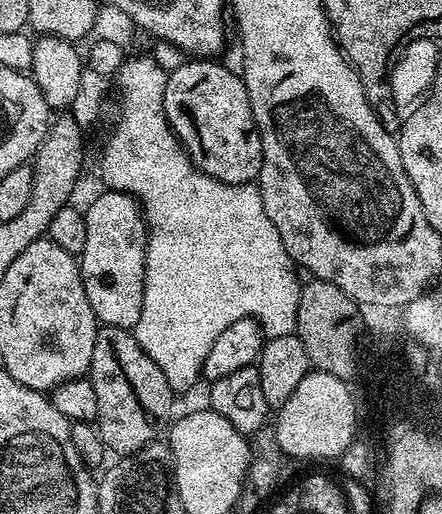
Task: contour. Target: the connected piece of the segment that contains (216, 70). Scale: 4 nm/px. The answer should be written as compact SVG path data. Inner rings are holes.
M188 58L168 74L164 113L192 163L210 178L250 184L260 175L262 142L251 113L244 77L216 58Z

